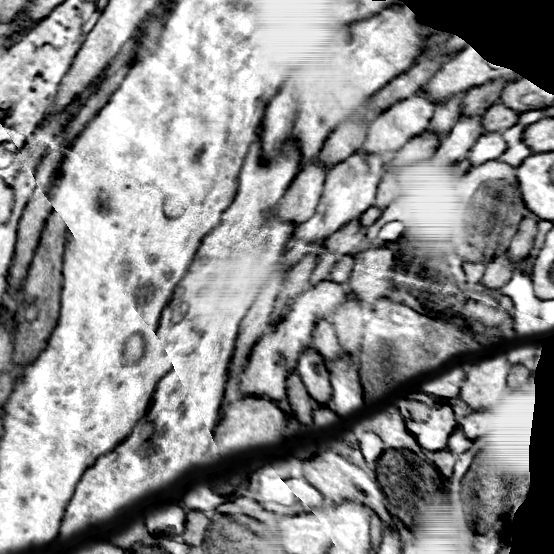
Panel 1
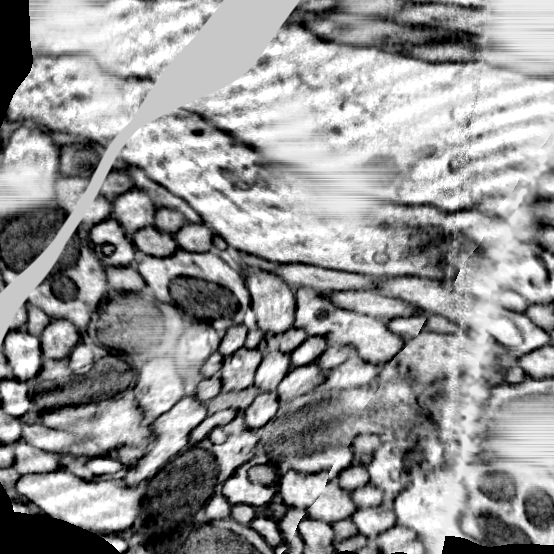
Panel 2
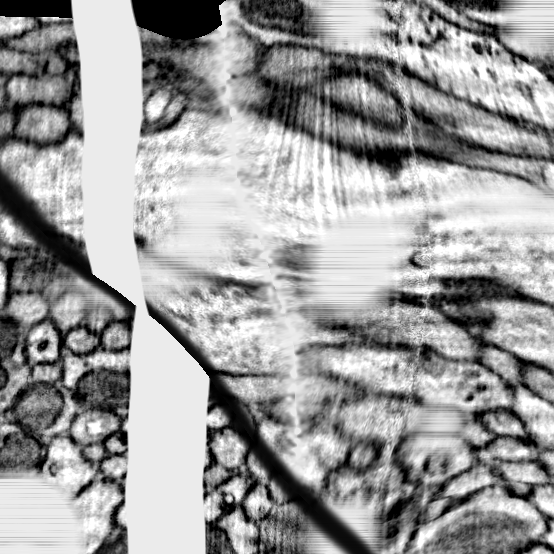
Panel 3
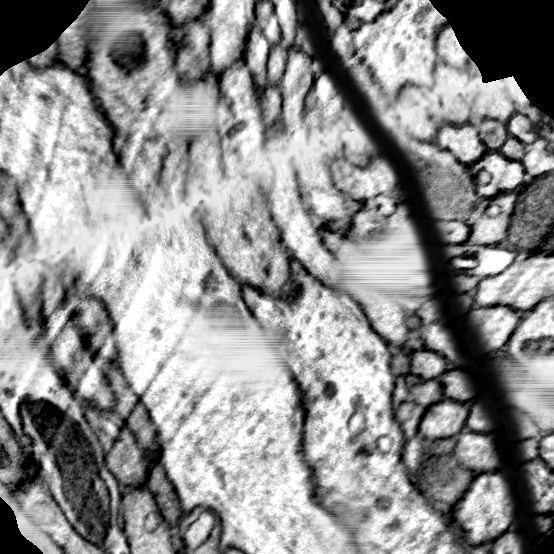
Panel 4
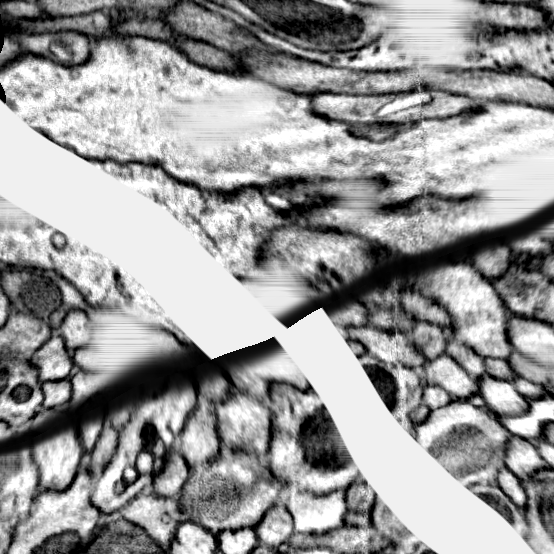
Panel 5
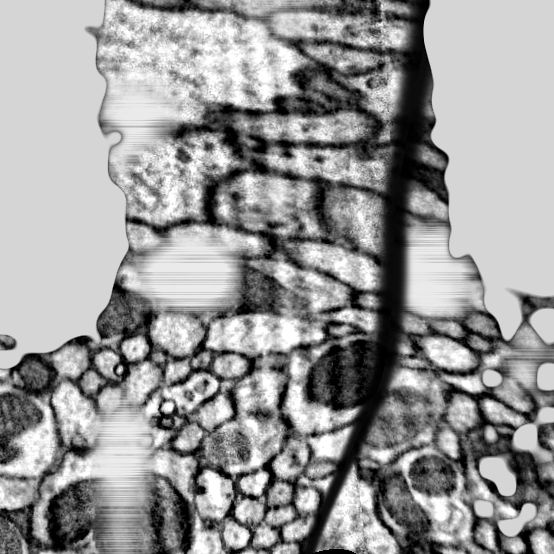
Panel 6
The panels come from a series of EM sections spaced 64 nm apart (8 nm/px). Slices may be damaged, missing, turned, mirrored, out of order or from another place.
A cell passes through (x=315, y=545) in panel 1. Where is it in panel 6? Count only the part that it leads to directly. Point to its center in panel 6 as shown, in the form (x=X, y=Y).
(x=77, y=414)

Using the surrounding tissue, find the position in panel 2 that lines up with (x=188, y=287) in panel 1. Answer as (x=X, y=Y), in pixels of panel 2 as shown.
(x=387, y=212)

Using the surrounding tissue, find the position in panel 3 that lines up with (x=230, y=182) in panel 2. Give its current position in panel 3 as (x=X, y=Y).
(x=172, y=306)

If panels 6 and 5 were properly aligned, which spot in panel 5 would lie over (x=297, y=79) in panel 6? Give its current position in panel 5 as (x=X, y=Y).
(x=327, y=148)

